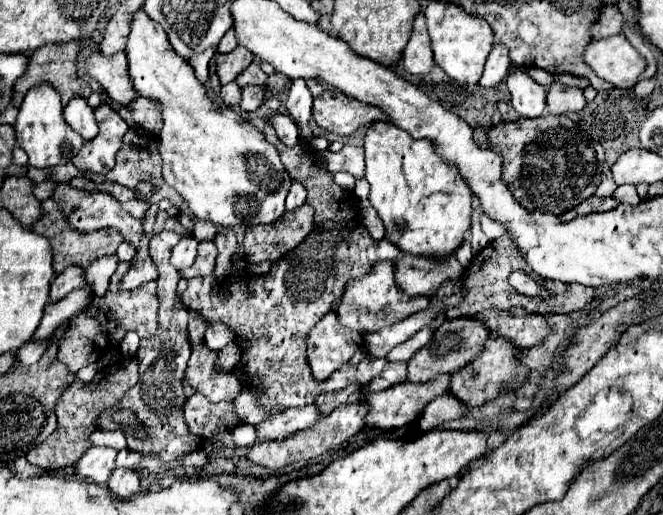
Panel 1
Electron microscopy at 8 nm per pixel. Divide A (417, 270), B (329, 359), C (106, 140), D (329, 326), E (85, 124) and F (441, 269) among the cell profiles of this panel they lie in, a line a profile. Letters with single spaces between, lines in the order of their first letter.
A F
B D
C
E

